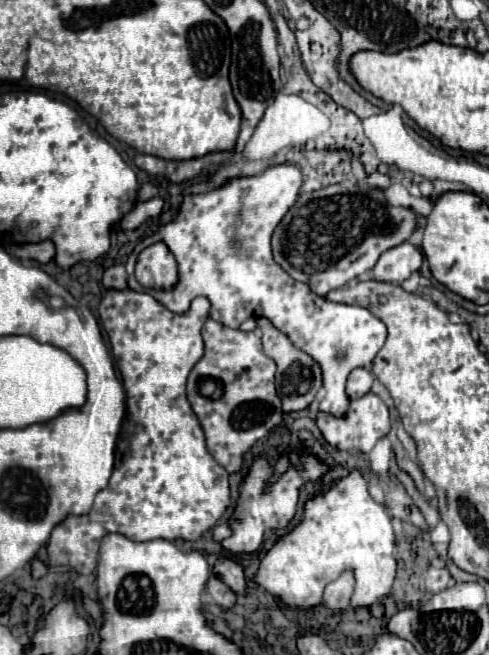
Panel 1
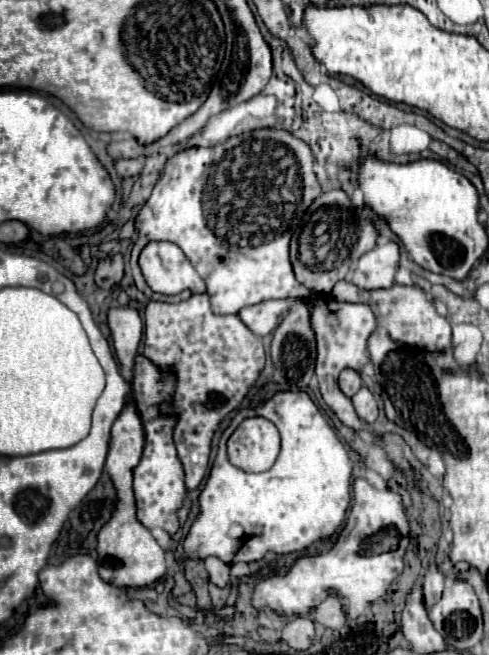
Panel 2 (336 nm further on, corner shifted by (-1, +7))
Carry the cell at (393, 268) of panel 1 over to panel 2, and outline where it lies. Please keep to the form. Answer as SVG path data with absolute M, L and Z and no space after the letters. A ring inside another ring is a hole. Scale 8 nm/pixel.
M389 241L387 245L377 245L359 259L353 283L361 289L385 289L393 285L401 259L399 245Z

